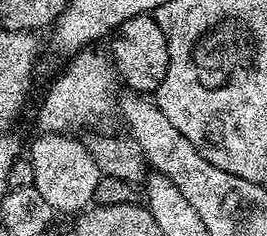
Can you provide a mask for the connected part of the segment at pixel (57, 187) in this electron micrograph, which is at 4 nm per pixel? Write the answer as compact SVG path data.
M45 133L38 135L38 138L28 145L28 159L32 163L34 176L33 185L36 191L40 191L40 195L44 195L48 207L52 207L59 214L74 215L85 210L96 195L96 183L100 176L96 160L86 150L85 144L81 140L77 141L78 139L74 135Z

